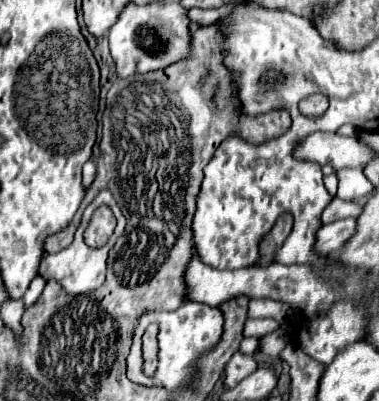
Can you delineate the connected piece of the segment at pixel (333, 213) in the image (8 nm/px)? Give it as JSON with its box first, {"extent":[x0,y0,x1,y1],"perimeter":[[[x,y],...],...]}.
{"extent":[320,197,362,223],"perimeter":[[[334,197],[322,211],[320,215],[320,223],[330,223],[330,221],[338,221],[338,219],[346,219],[346,217],[358,217],[362,211],[360,205],[352,203],[352,201],[342,201],[338,197]]]}

